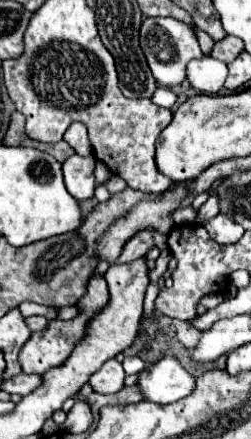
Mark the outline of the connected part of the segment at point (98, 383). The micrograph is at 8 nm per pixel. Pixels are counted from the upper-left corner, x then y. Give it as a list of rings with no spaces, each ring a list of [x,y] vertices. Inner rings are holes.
[[[109,359],[103,363],[103,367],[97,373],[93,373],[89,385],[93,387],[95,393],[113,395],[123,389],[123,381],[125,381],[125,371],[121,363],[117,359]]]

